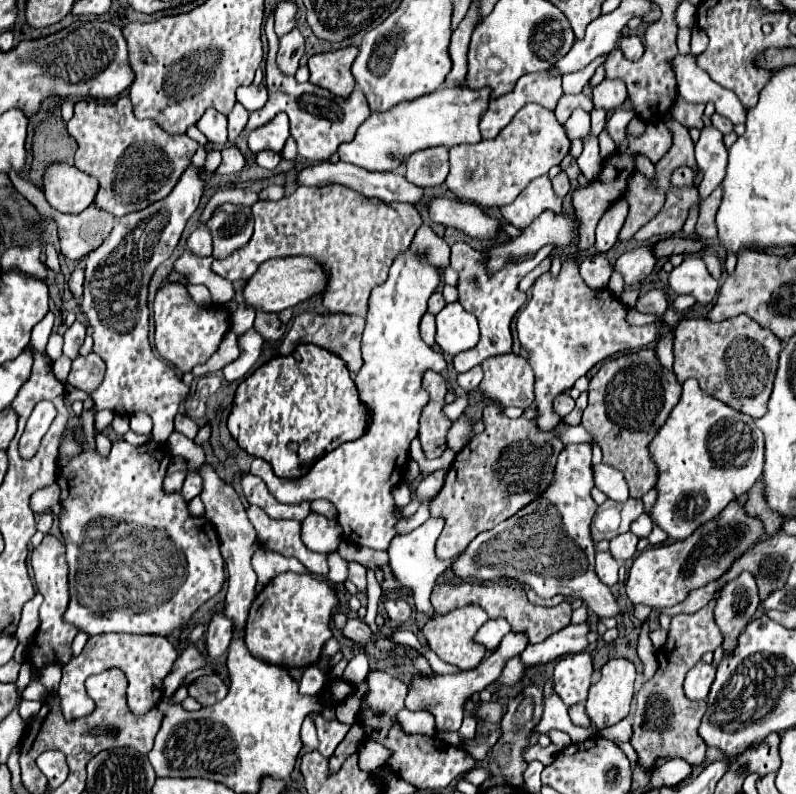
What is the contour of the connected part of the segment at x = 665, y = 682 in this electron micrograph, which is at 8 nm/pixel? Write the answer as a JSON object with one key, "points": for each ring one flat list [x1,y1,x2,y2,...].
{"points":[[713,603,697,611,695,615,677,615,671,619,669,639,665,647,657,653,659,669,651,681,647,681,635,695,635,705,631,711,633,717,633,739,631,745,639,755,639,763,645,769,657,769,669,759,681,757,699,765,705,757,705,743,699,735,701,717,707,711,705,701,689,701,683,695,683,679,687,671,709,651,715,651,721,645,723,637,713,619]]}

